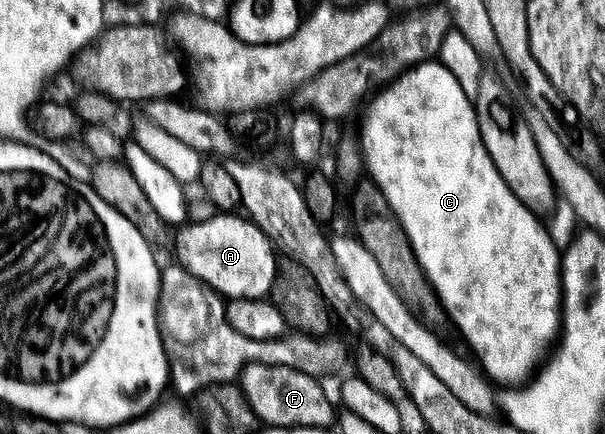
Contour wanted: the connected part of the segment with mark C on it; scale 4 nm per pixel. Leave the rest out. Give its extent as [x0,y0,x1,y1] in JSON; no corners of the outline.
[362,63,564,387]

